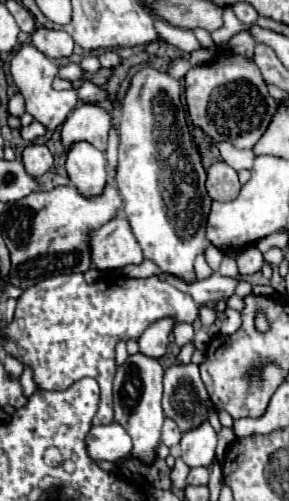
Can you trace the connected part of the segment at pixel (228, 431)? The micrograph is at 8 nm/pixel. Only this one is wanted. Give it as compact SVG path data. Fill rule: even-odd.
M221 427L221 431L219 431L219 449L217 449L217 455L219 455L219 459L223 457L223 453L225 453L225 449L231 445L231 441L235 439L235 433L233 433L233 429L231 427Z

